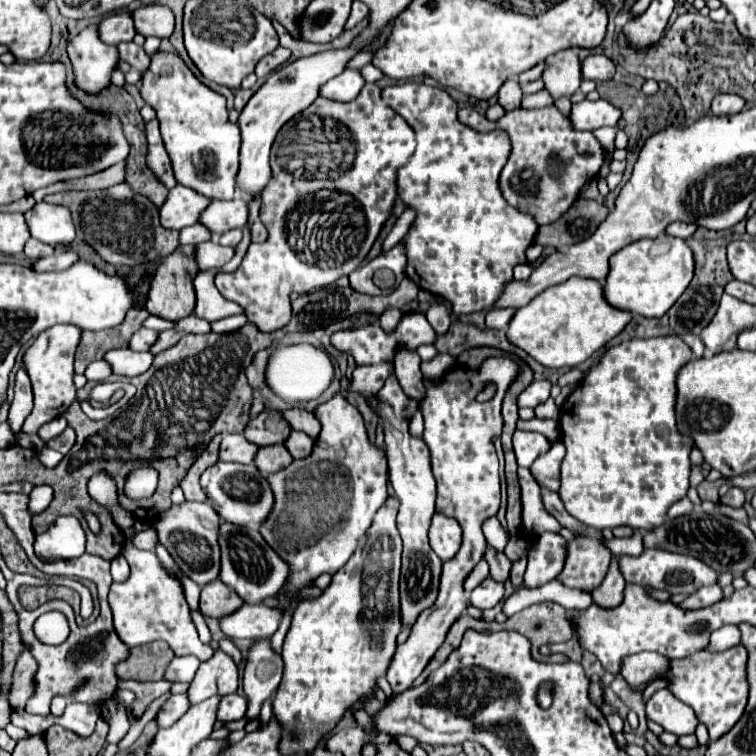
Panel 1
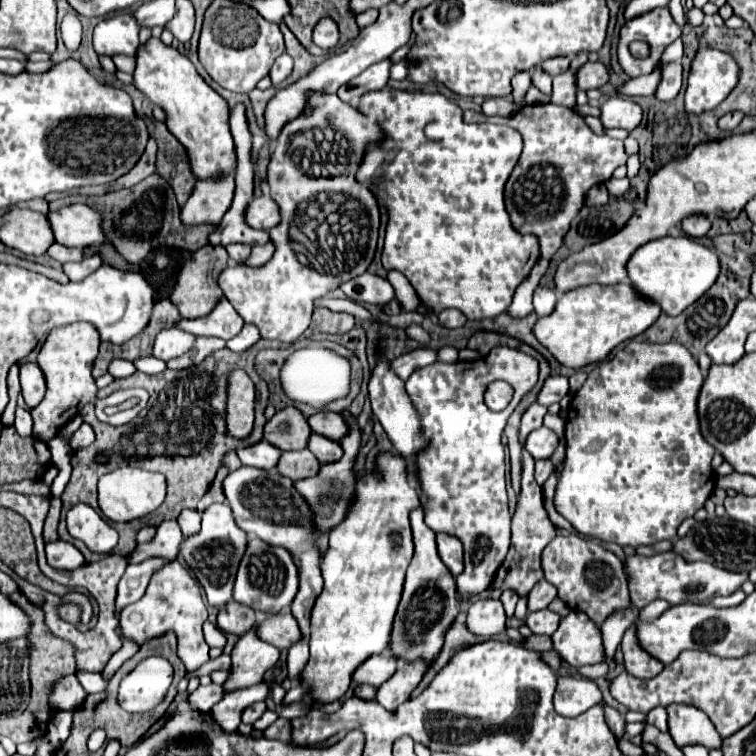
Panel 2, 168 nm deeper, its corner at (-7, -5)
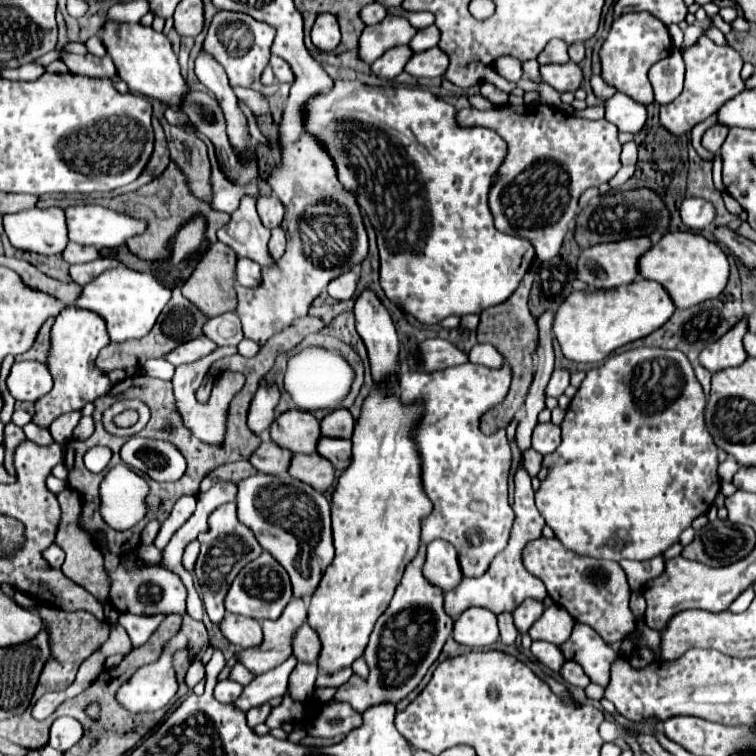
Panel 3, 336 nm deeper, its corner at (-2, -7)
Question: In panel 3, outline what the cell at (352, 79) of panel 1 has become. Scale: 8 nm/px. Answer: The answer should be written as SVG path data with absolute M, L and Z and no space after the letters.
M407 45L393 47L371 65L371 73L379 79L395 79L403 71L403 67L411 55L413 55L413 51Z

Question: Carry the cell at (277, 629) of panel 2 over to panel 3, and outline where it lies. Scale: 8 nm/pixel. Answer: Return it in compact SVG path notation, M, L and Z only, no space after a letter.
M307 623L301 625L301 629L297 629L297 635L293 635L293 655L297 657L297 661L315 663L319 651L321 643L317 633Z

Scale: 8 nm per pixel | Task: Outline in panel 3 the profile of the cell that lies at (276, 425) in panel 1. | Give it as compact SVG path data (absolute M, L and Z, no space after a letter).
M289 409L275 417L269 427L269 435L277 445L289 449L291 453L313 453L321 431L319 421L311 413Z

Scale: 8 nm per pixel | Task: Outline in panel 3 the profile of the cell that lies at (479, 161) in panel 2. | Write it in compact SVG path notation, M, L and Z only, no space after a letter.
M335 81L335 87L329 93L323 93L323 95L317 95L315 99L311 99L307 103L305 129L325 141L329 153L335 159L337 177L339 177L341 185L345 189L349 189L349 193L355 195L359 207L371 219L375 233L377 233L377 245L379 245L379 257L381 257L379 285L393 303L401 305L417 321L421 321L425 325L435 325L449 315L467 315L467 313L479 315L483 309L499 305L511 297L511 293L517 289L519 281L531 267L531 263L535 259L535 249L527 239L499 233L493 225L493 215L491 215L491 209L487 203L487 195L489 195L493 177L495 177L497 169L501 167L501 161L505 159L505 141L501 141L501 137L497 137L497 133L493 133L493 129L481 129L481 127L465 129L465 127L457 125L457 109L453 105L445 103L443 99L435 97L431 91L407 89L407 87L389 89L385 85L373 87L373 85L359 83L359 81Z

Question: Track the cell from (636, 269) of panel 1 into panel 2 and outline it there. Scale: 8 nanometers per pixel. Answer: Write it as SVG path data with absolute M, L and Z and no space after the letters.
M666 235L662 239L646 243L630 257L628 263L628 277L632 279L634 289L642 291L642 295L648 299L654 299L666 315L680 315L716 283L718 275L718 255L688 235Z

